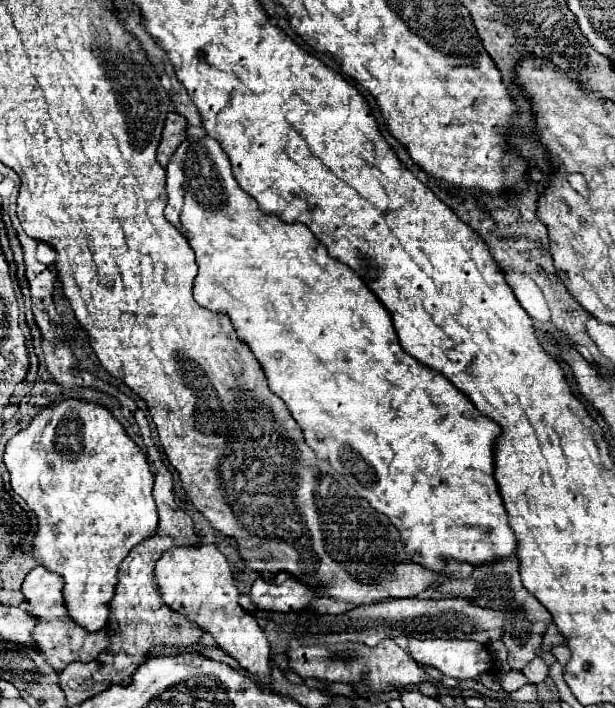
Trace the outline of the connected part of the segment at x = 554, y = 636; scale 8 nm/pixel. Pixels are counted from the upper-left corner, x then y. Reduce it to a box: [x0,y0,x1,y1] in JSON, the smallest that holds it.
[541,624,565,650]

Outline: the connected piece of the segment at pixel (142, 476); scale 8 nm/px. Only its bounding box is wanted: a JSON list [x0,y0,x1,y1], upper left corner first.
[3,400,157,632]

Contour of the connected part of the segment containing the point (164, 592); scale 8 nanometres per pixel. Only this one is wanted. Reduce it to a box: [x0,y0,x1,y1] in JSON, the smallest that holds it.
[155,544,271,686]

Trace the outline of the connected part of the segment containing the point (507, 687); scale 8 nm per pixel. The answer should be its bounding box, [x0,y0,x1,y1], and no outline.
[501,670,528,692]

